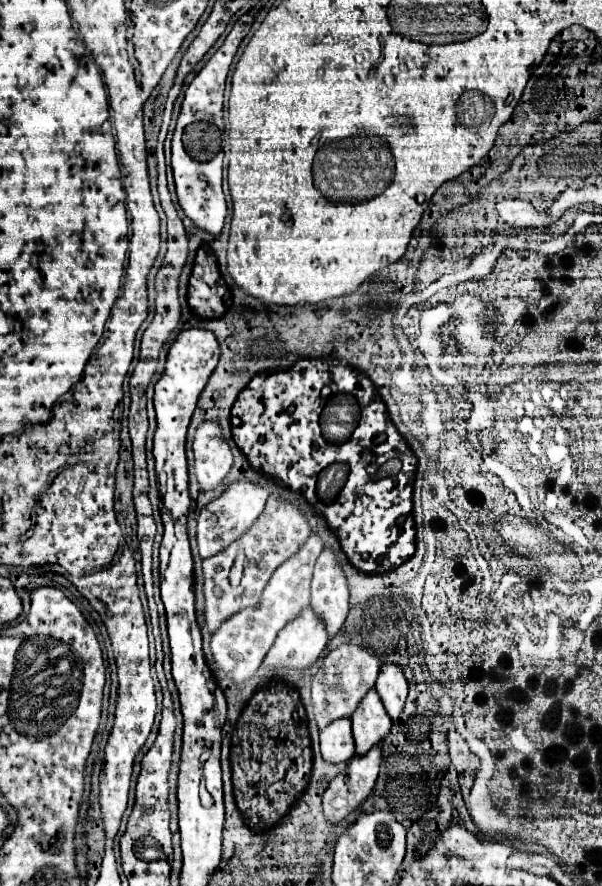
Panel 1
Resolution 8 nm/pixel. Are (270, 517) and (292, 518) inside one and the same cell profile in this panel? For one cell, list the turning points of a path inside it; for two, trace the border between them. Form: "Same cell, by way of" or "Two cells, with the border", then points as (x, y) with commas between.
Same cell, by way of (281, 516)

